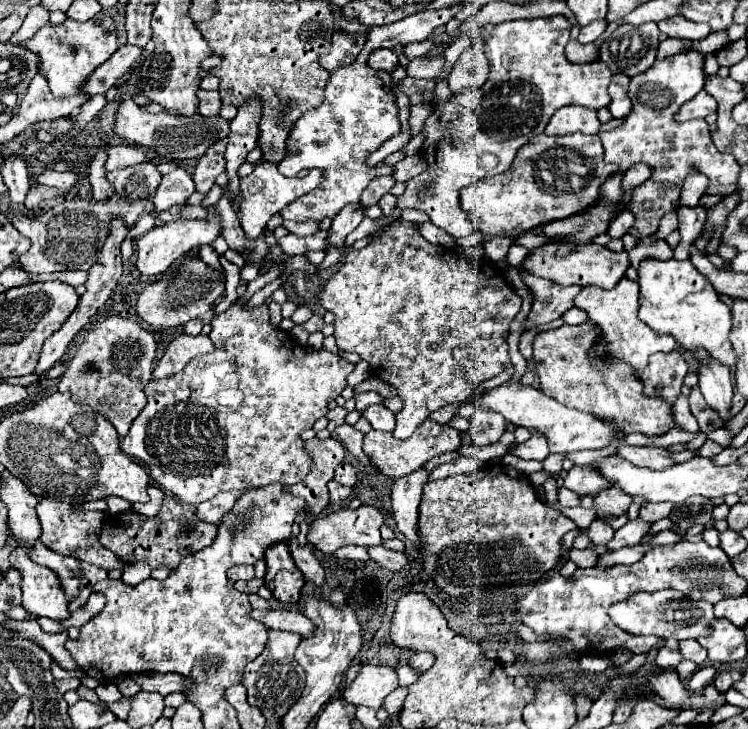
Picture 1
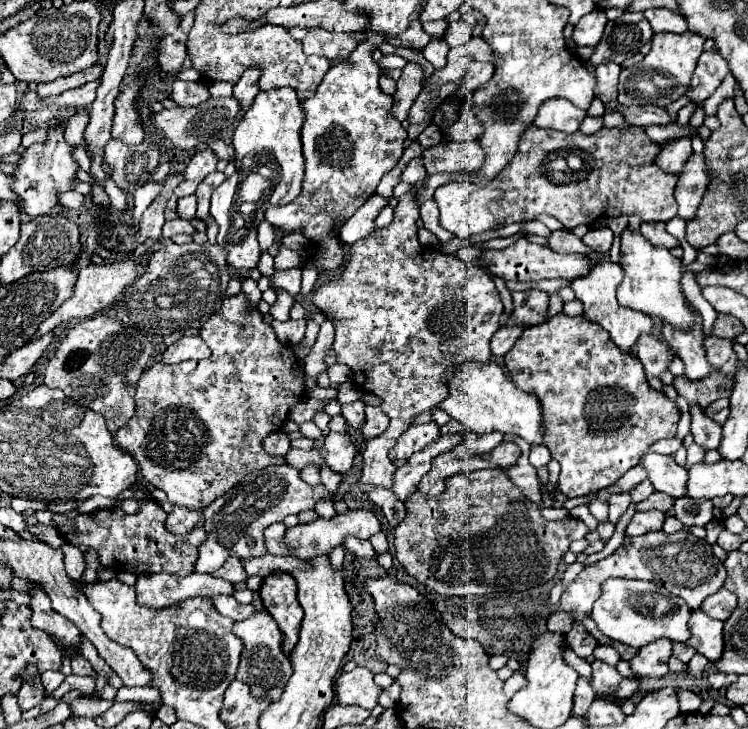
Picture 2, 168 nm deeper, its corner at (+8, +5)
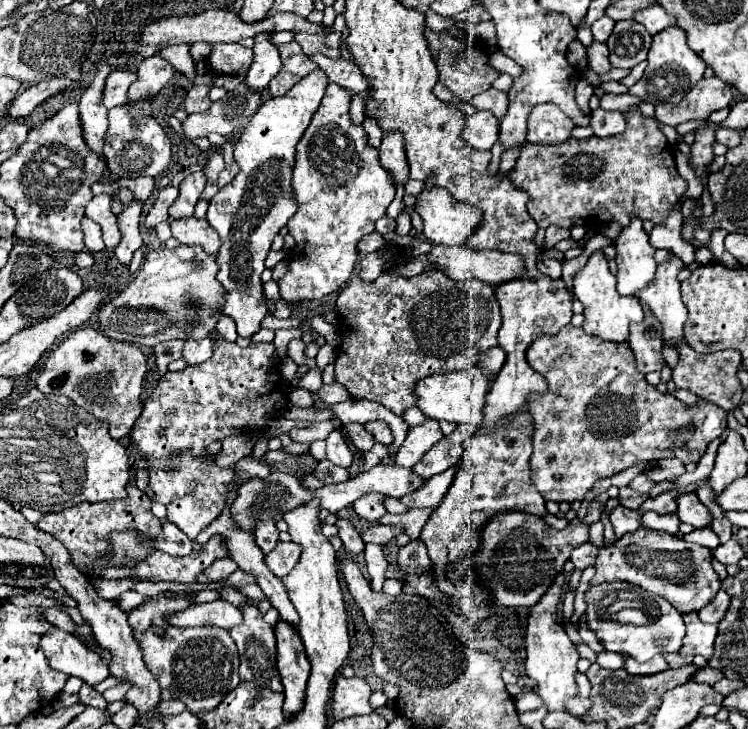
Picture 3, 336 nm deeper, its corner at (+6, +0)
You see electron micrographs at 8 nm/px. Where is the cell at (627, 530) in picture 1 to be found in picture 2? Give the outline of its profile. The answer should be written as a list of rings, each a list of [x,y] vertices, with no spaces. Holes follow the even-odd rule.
[[[658,510],[636,512],[634,518],[632,518],[632,522],[626,528],[626,536],[634,538],[634,536],[642,536],[642,534],[652,532],[652,530],[662,530],[664,520],[666,520],[666,514],[658,512]]]

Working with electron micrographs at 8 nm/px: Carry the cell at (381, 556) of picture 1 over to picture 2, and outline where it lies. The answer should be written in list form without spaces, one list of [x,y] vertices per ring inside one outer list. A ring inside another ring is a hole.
[[[346,536],[344,542],[342,542],[342,546],[346,550],[350,550],[352,554],[362,556],[362,558],[374,558],[376,556],[376,552],[374,552],[374,548],[372,548],[372,544],[368,540],[360,540],[360,538],[354,538],[354,536]]]

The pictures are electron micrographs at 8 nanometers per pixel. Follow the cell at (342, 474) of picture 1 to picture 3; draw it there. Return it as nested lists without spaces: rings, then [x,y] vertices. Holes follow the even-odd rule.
[[[338,429],[332,431],[330,437],[326,439],[326,459],[344,469],[350,467],[350,463],[352,463],[352,451]]]

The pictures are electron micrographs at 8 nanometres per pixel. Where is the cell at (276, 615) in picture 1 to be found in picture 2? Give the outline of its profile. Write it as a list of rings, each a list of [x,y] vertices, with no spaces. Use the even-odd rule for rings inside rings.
[[[212,596],[210,600],[212,600],[212,606],[216,608],[216,612],[220,612],[222,616],[232,618],[234,622],[236,620],[246,620],[250,616],[250,612],[254,612],[252,604],[242,606],[240,602],[236,602],[234,596]]]

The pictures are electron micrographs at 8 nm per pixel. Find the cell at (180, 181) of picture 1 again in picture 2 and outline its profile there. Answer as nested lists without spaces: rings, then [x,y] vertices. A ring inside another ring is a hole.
[[[172,174],[164,182],[164,190],[156,196],[156,200],[146,208],[138,222],[138,244],[144,244],[146,240],[158,240],[162,234],[162,224],[164,224],[164,208],[166,202],[172,196],[172,190],[182,182],[182,174]]]

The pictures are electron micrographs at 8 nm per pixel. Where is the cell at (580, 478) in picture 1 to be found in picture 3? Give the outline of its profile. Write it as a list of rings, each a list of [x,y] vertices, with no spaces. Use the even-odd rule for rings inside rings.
[[[566,325],[552,337],[538,337],[528,347],[526,359],[530,367],[548,381],[546,393],[528,397],[528,407],[534,417],[530,477],[546,501],[582,501],[596,481],[612,477],[644,459],[658,461],[664,457],[680,457],[684,463],[696,463],[706,451],[706,445],[720,437],[728,427],[728,413],[724,409],[708,401],[688,407],[674,395],[662,395],[656,387],[648,385],[644,375],[636,369],[636,357],[632,357],[628,343],[604,341],[584,333],[582,327]]]

